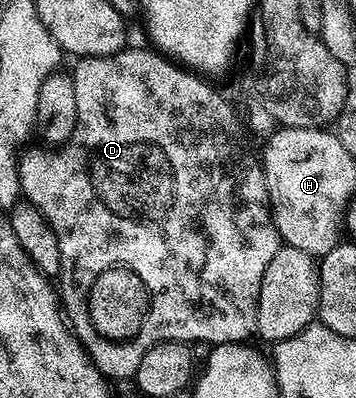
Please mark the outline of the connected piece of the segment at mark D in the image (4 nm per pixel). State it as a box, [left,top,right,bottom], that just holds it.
[18,48,280,379]

